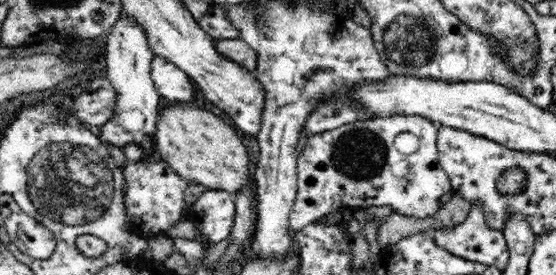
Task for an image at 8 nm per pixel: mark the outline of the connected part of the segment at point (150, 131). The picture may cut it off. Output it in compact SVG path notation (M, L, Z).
M121 16L110 32L106 35L106 78L116 91L116 102L111 119L107 120L96 130L100 140L122 150L128 144L136 144L143 150L143 157L139 160L152 162L157 158L154 152L154 136L156 122L158 122L158 106L160 93L151 79L151 64L155 58L151 46L147 41L147 34L142 26L135 24L131 18Z

